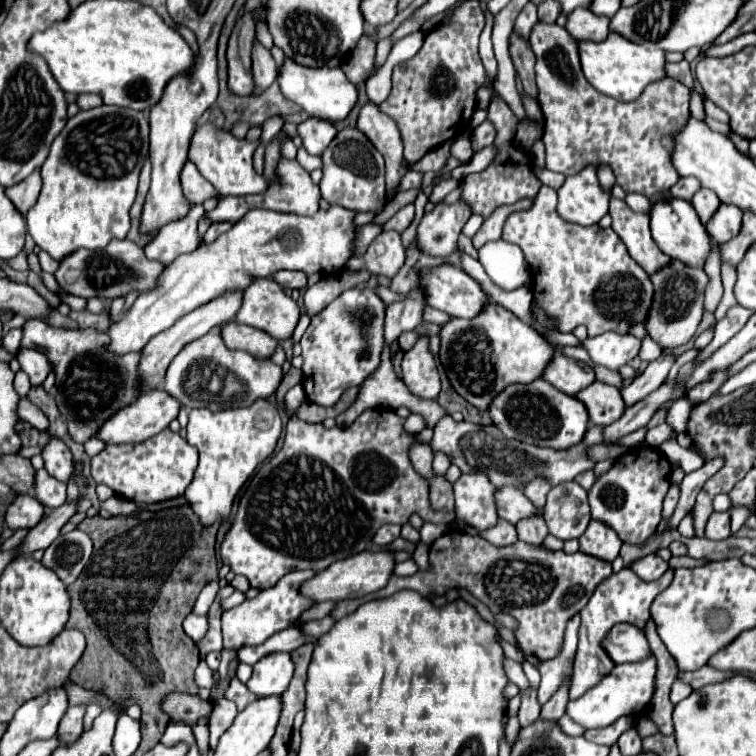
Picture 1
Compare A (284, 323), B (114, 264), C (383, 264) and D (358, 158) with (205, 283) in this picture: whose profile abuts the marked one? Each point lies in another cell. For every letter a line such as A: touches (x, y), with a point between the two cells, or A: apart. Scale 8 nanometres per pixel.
A: touches (256, 276)
B: touches (154, 283)
C: touches (345, 263)
D: touches (343, 208)

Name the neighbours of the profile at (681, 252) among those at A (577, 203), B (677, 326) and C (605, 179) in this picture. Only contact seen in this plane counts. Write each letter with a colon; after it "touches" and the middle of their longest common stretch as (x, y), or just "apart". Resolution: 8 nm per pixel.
A: apart
B: touches (686, 265)
C: apart

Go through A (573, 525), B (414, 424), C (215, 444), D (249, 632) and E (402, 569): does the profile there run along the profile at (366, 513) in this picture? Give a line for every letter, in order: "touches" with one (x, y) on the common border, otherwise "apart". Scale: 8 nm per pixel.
A: apart
B: touches (407, 431)
C: touches (269, 456)
D: touches (287, 573)
E: apart

